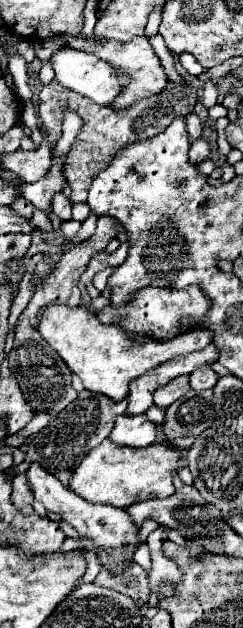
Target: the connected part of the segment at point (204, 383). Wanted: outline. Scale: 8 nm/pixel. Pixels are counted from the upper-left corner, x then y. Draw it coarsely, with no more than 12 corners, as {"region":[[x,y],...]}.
{"region":[[209,367],[191,373],[191,389],[213,389],[219,375]]}

